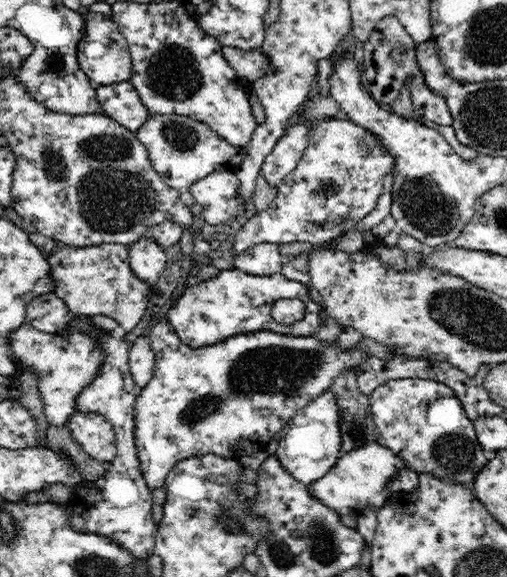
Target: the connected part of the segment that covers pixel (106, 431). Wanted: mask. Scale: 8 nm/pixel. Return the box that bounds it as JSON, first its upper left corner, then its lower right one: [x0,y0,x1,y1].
[68,412,116,463]

